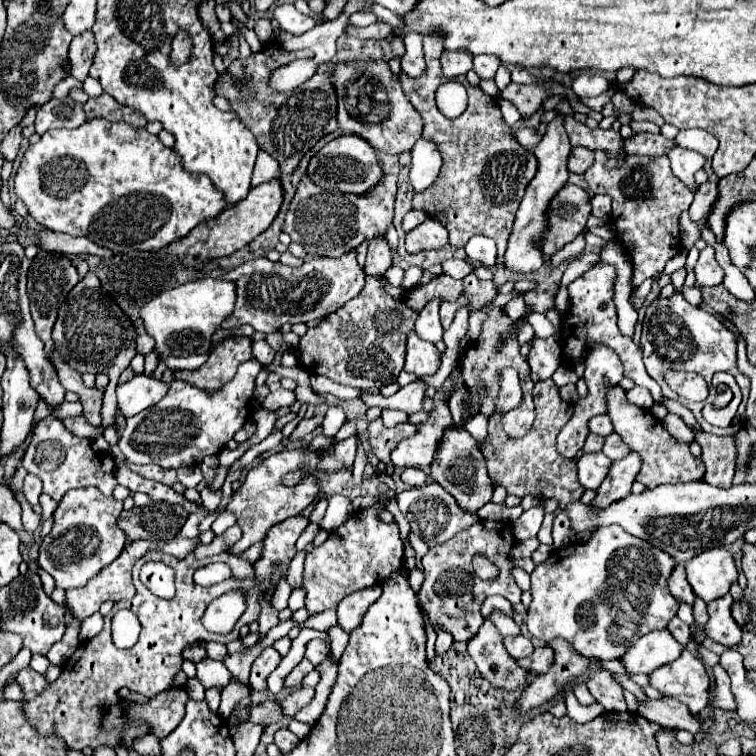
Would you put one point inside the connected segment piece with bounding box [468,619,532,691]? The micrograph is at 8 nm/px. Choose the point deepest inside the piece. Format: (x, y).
(486, 648)

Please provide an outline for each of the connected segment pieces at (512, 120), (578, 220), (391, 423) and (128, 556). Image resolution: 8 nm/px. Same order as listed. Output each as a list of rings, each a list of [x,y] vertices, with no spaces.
[[[502,99],[502,101],[498,101],[498,107],[500,107],[502,117],[504,117],[504,121],[506,121],[508,125],[516,125],[516,123],[518,123],[520,113],[518,113],[518,109],[514,107],[514,103],[512,103],[512,101]]]
[[[566,183],[550,203],[550,233],[542,243],[544,257],[554,255],[586,229],[590,217],[590,195],[584,189],[570,189]]]
[[[382,411],[382,419],[384,419],[384,427],[396,427],[400,423],[408,421],[408,415],[402,411]]]
[[[130,541],[130,543],[126,543],[126,547],[124,547],[124,551],[120,553],[120,557],[118,557],[116,561],[112,561],[110,565],[106,565],[94,579],[90,579],[90,581],[86,583],[86,587],[66,591],[68,609],[74,613],[76,619],[84,621],[84,619],[90,617],[94,611],[98,611],[104,601],[114,601],[114,603],[118,603],[118,601],[124,601],[124,599],[134,597],[134,585],[132,585],[132,567],[134,567],[134,563],[136,563],[140,557],[144,557],[152,547],[162,547],[162,545],[166,545],[166,543],[168,543],[168,541],[154,541],[154,543],[150,543],[150,541]]]

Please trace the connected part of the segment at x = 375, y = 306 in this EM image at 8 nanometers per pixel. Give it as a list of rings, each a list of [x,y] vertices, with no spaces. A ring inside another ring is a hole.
[[[366,277],[362,293],[348,301],[342,309],[330,313],[320,325],[306,331],[300,337],[300,345],[294,349],[298,363],[308,373],[326,375],[328,379],[350,385],[350,387],[382,387],[394,383],[404,367],[406,357],[406,337],[414,329],[418,313],[406,303],[392,299],[384,291],[384,279]],[[386,329],[386,331],[380,331]],[[376,353],[382,353],[380,357]],[[354,355],[354,363],[350,363]]]

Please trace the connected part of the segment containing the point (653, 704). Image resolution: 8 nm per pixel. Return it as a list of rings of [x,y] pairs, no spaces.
[[[672,697],[650,699],[648,703],[640,703],[638,715],[670,729],[686,729],[692,735],[698,735],[702,731],[702,721],[698,721],[698,717],[690,713],[688,705],[682,705]]]

